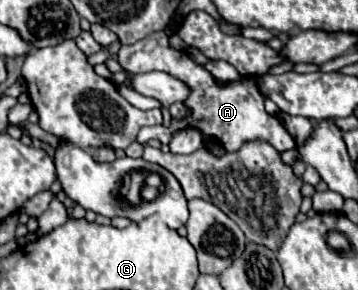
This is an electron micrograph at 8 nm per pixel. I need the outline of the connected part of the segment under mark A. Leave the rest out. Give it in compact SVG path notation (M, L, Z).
M154 32L146 38L142 38L142 42L136 42L132 46L122 46L118 52L118 62L122 64L122 68L128 74L140 74L140 72L152 72L152 70L168 72L176 80L184 82L190 90L188 98L184 100L184 104L188 108L188 116L180 118L180 120L172 120L170 126L160 124L160 126L142 128L138 134L140 144L148 144L150 140L158 140L160 144L170 144L174 132L184 130L184 128L198 128L204 136L218 140L226 152L238 152L244 142L252 142L252 140L268 142L280 154L296 148L296 142L288 134L284 124L276 116L270 116L264 110L266 98L258 88L256 76L248 76L248 78L240 78L240 80L222 84L204 66L196 64L186 52L170 48L166 32Z

